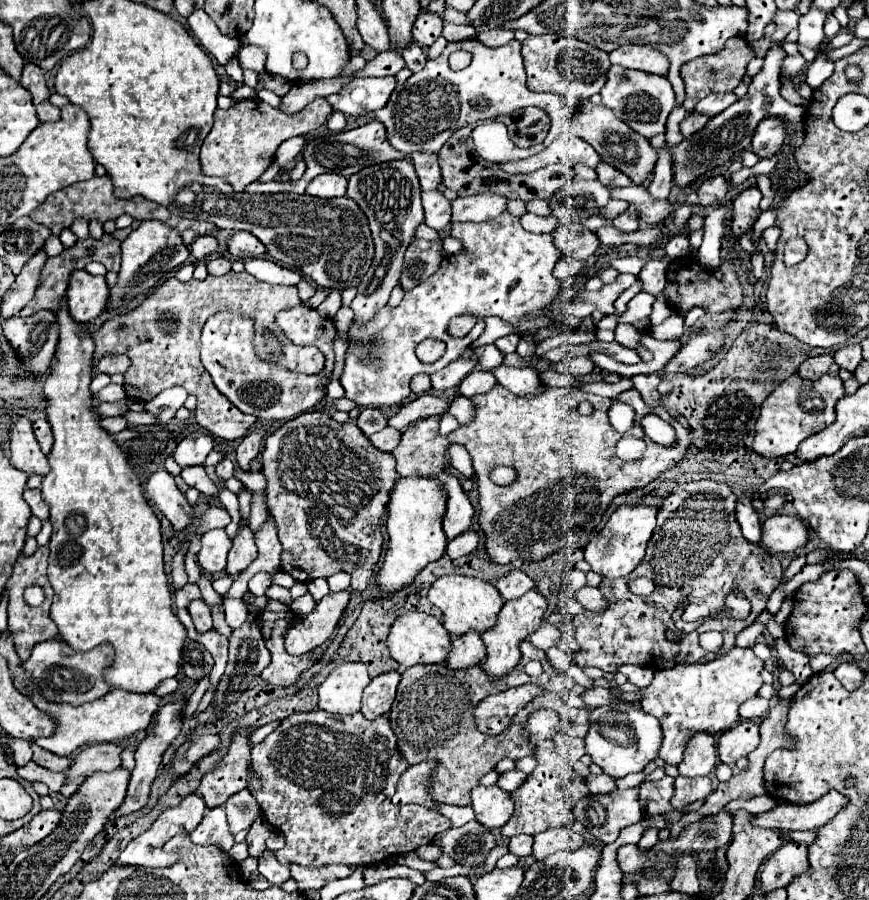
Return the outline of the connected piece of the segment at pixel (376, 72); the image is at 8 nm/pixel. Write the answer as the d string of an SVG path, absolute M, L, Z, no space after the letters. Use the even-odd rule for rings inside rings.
M387 50L387 52L377 54L377 58L373 58L371 62L367 62L367 66L353 78L357 78L357 76L393 76L401 68L405 68L405 60L401 58L401 54L397 54L395 50Z

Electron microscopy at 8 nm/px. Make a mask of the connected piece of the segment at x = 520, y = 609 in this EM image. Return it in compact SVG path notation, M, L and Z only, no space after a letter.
M529 590L519 600L505 602L505 606L499 612L497 624L491 630L487 630L485 634L481 634L481 640L485 642L485 648L487 648L487 658L483 664L485 674L489 674L495 680L495 678L507 676L519 664L519 660L521 660L519 644L541 626L545 610L547 610L547 600L539 594L539 590Z

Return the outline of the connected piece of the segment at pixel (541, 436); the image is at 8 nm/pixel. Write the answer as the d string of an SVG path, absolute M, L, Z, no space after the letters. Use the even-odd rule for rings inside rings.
M495 384L493 390L485 394L473 396L473 406L475 406L475 416L469 424L459 426L453 430L449 436L439 434L439 416L429 416L425 420L419 420L411 424L399 442L399 446L393 450L393 456L397 458L397 474L399 476L435 476L441 472L441 468L451 466L449 460L449 446L451 444L461 444L467 448L473 468L475 468L475 478L479 486L479 526L485 534L485 550L489 554L489 560L495 564L509 564L517 558L523 560L543 560L551 554L555 554L559 548L569 546L579 542L581 538L587 538L599 524L601 516L609 508L611 500L619 494L633 492L637 488L647 486L649 482L657 480L665 470L673 468L677 462L685 458L687 448L693 442L689 431L683 427L676 419L669 416L669 413L661 405L649 408L642 400L640 393L636 389L622 392L618 400L629 404L635 411L633 428L629 434L643 438L647 442L647 450L639 460L633 462L623 462L621 458L615 456L615 444L619 442L621 434L613 430L609 424L607 412L609 412L609 398L599 398L595 394L585 394L579 390L571 388L549 388L541 386L537 396L515 396L501 384ZM581 400L589 400L593 404L593 414L591 416L581 416L577 412L577 406ZM648 414L661 416L665 422L669 422L675 428L676 438L679 440L677 446L665 448L649 440L641 428L641 418ZM497 464L507 464L517 470L517 480L511 486L495 486L489 480L489 470Z

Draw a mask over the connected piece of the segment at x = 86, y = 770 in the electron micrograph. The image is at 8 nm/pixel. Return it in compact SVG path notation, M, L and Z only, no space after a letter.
M97 744L97 746L87 746L83 748L75 760L73 766L69 768L69 778L67 782L71 782L73 778L81 776L81 774L93 774L97 770L115 770L121 766L121 752L123 748L117 744Z

